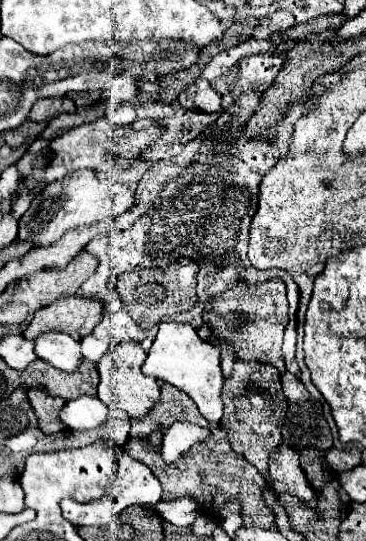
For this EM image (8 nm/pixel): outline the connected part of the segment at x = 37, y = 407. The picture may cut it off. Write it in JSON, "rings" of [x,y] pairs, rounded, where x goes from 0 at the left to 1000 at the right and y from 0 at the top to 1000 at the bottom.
{"rings":[[[107,717],[79,721],[74,725],[74,736],[79,736],[85,754],[90,754],[96,769],[101,769],[101,780],[107,780],[112,799],[123,799],[123,802],[156,802],[156,799],[167,799],[178,791],[161,780],[161,773],[156,773],[161,758],[178,747],[172,736],[145,736],[123,721],[107,721]]]}

